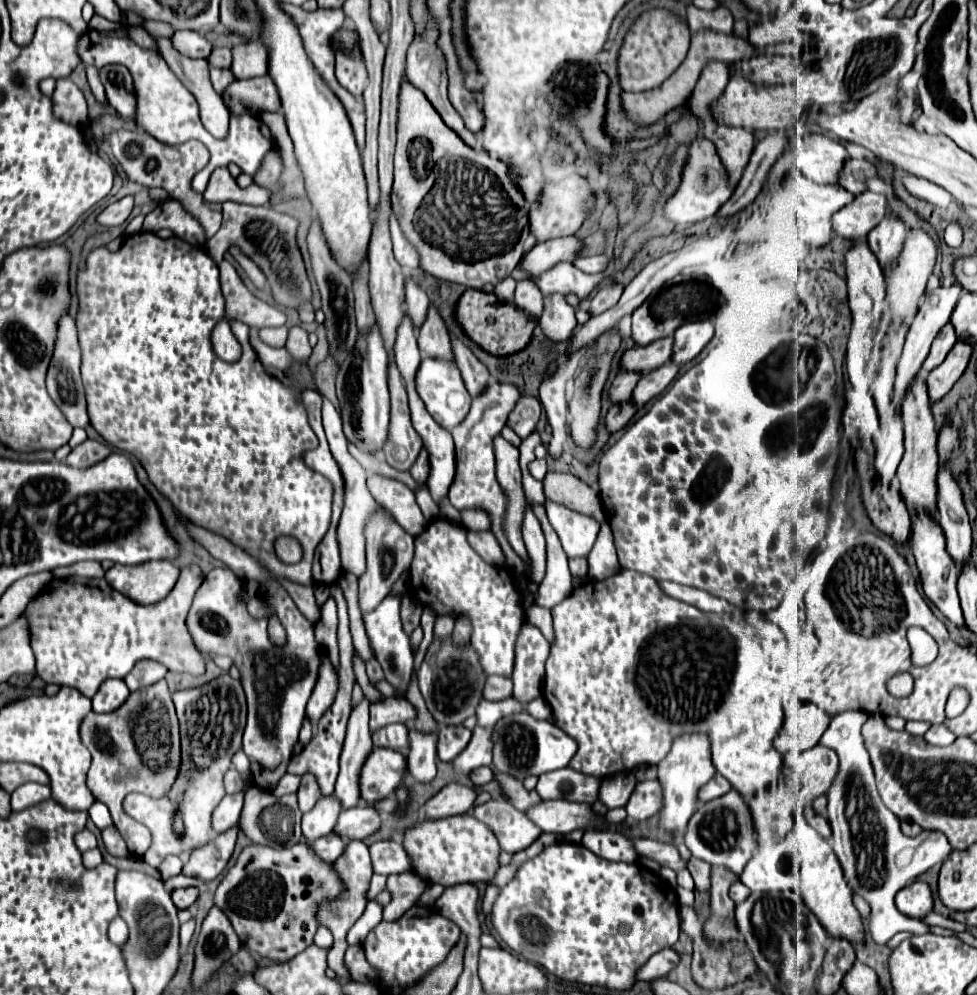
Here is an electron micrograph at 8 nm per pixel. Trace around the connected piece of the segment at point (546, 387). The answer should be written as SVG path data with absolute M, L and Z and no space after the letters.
M585 348L574 352L569 358L561 363L561 368L557 370L555 376L547 378L541 388L539 388L539 400L547 412L547 418L553 426L553 438L549 442L549 454L558 459L563 453L564 443L567 440L567 402L565 402L565 384L573 378L576 373L578 363L584 354Z

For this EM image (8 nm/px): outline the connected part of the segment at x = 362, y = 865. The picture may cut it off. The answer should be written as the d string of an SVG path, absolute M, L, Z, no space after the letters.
M351 840L347 844L347 850L333 862L335 870L339 870L339 878L343 878L347 890L343 890L343 894L339 894L339 898L333 900L323 900L319 902L319 910L317 910L317 924L319 926L327 926L335 938L335 944L327 956L327 964L331 970L335 970L337 976L349 978L345 966L343 966L343 954L347 950L347 930L359 920L359 916L363 914L365 906L367 906L367 892L369 892L369 882L373 876L373 868L371 868L371 858L369 858L369 850L361 840Z

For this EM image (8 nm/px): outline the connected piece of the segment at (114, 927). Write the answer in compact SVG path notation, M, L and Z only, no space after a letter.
M117 916L115 918L115 922L111 922L111 926L109 926L109 938L113 940L113 944L117 944L117 946L121 946L125 940L127 940L127 924Z

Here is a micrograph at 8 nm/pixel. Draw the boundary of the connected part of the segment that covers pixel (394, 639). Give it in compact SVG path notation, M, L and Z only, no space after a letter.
M387 596L373 612L363 614L363 622L365 622L365 630L371 642L371 648L377 652L377 660L383 666L383 674L385 680L397 690L397 698L405 698L405 688L409 684L411 678L411 670L413 670L413 652L409 646L409 638L403 632L401 626L401 616L399 616L399 596Z

